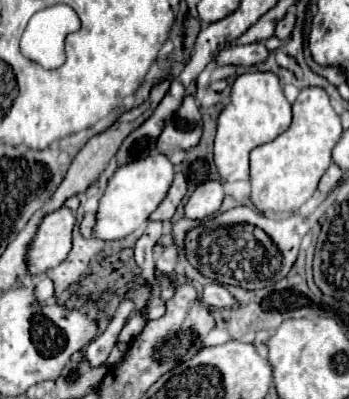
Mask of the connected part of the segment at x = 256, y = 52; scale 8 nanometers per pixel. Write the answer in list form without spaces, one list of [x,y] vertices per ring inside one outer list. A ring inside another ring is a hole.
[[[251,43],[251,45],[229,45],[217,55],[215,61],[219,65],[251,67],[251,65],[265,63],[267,57],[269,57],[269,51],[267,51],[265,43]]]

